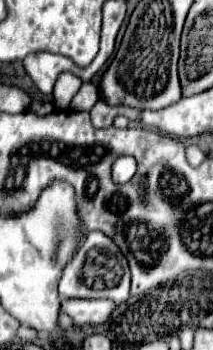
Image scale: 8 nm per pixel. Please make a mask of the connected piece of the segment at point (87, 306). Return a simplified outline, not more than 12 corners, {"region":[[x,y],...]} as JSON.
{"region":[[61,300],[61,312],[77,326],[103,324],[115,302]]}

